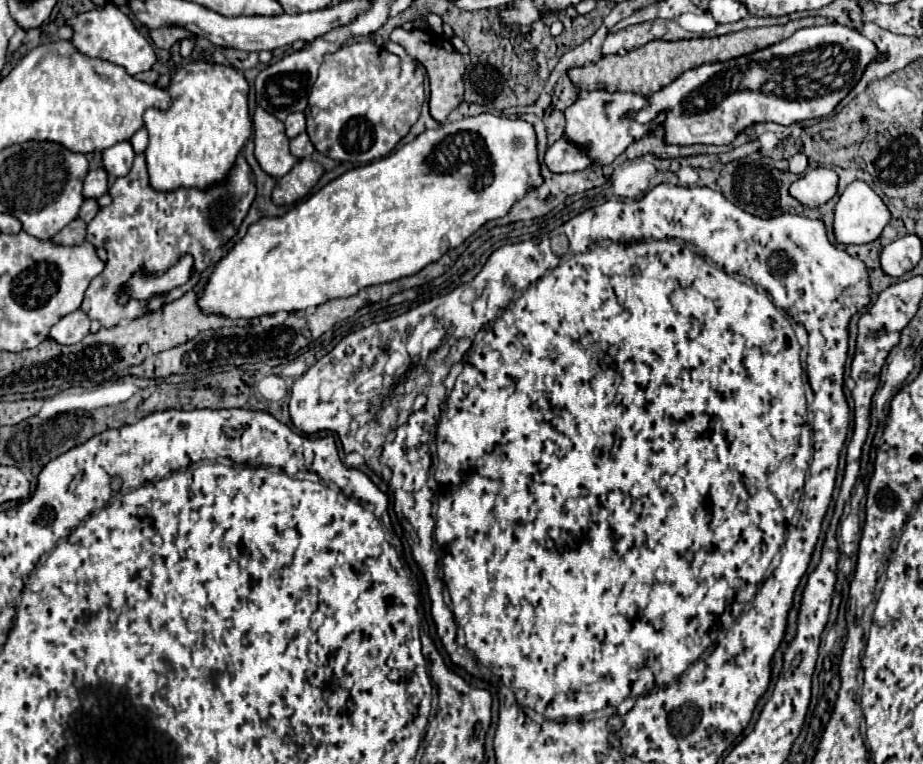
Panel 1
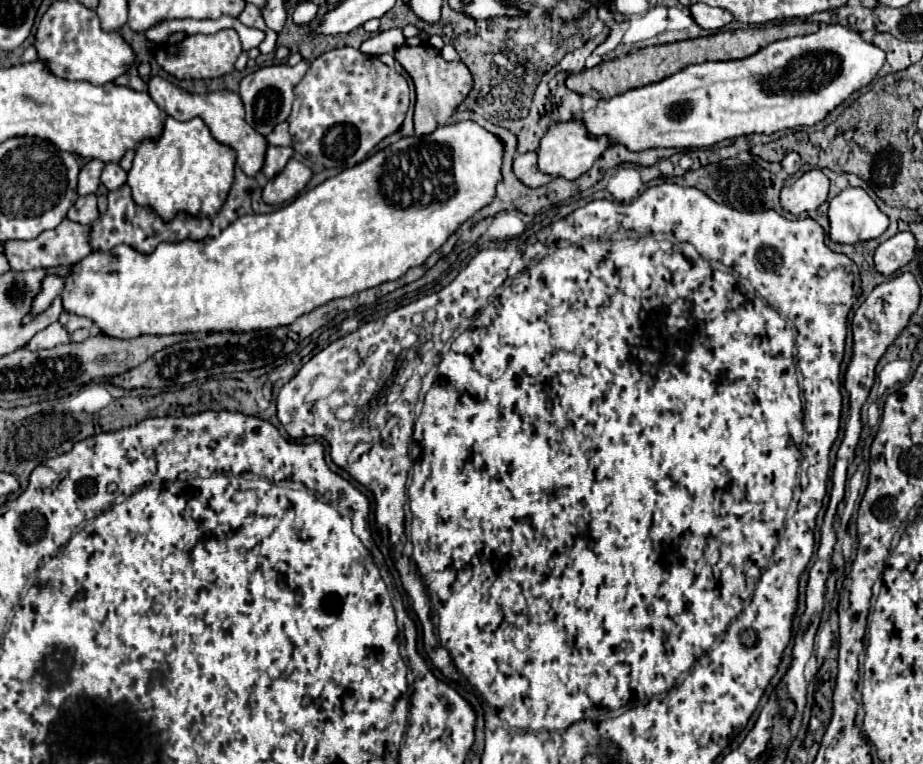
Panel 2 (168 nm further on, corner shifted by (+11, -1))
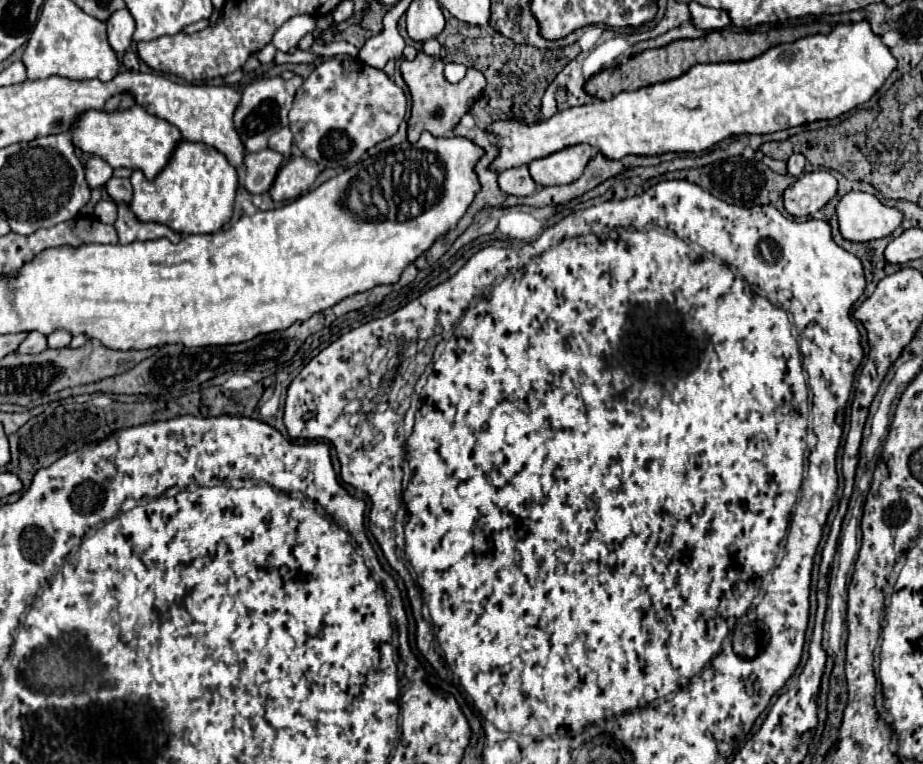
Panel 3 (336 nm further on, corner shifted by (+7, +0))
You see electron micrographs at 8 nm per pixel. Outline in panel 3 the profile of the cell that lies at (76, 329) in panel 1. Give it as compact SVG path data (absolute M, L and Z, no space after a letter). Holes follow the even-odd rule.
M30 333L18 347L18 353L24 355L36 355L42 351L46 351L46 337L42 333Z

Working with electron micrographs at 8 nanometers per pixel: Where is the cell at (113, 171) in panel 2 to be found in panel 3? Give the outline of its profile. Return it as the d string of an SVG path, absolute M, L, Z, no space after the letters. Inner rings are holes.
M112 177L106 183L106 191L114 199L116 205L120 205L120 203L130 205L130 201L132 201L132 185L130 185L130 179L116 179L116 177Z

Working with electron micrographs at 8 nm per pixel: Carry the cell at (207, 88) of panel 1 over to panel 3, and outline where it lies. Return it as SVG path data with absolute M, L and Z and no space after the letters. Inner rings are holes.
M182 141L176 147L170 163L154 181L148 181L142 171L134 171L130 181L134 187L130 209L136 219L162 223L182 235L214 233L228 223L238 189L238 175L228 159L216 149L208 149L202 143L190 141Z

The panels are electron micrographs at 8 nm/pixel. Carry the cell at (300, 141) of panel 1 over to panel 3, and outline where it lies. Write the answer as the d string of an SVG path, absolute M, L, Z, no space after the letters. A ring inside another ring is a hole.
M270 149L248 153L244 157L244 169L246 169L246 179L242 181L244 189L252 195L266 193L276 179L280 163L282 163L282 155Z

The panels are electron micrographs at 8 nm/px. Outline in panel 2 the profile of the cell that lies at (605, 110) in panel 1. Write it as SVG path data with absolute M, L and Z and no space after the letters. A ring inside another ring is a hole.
M572 118L568 122L556 122L548 128L548 134L542 138L538 152L538 166L542 172L552 176L562 176L566 180L576 180L580 174L588 172L592 164L602 156L602 152L610 146L610 138L592 138L588 130L584 130L584 122Z

